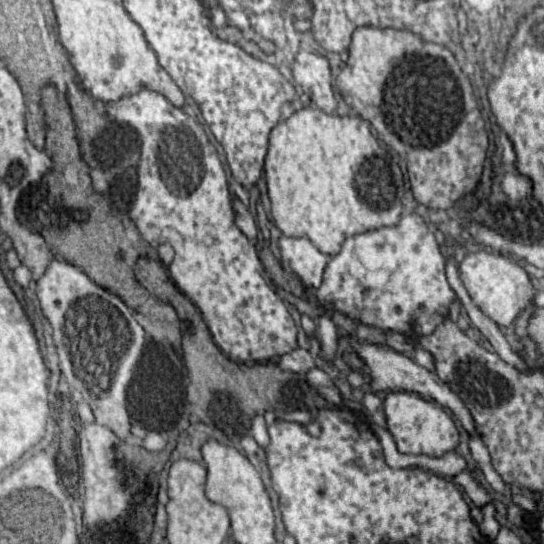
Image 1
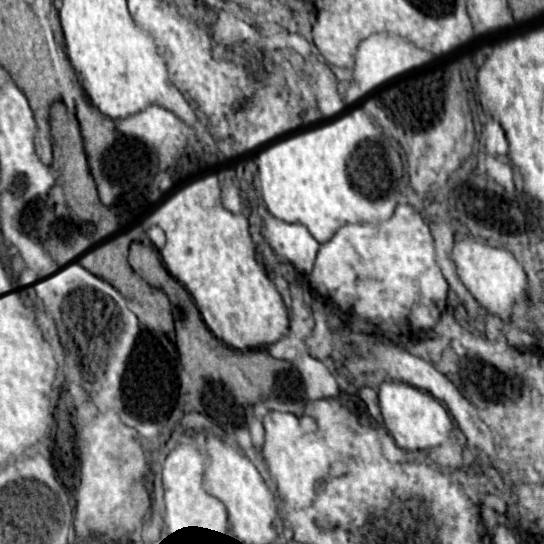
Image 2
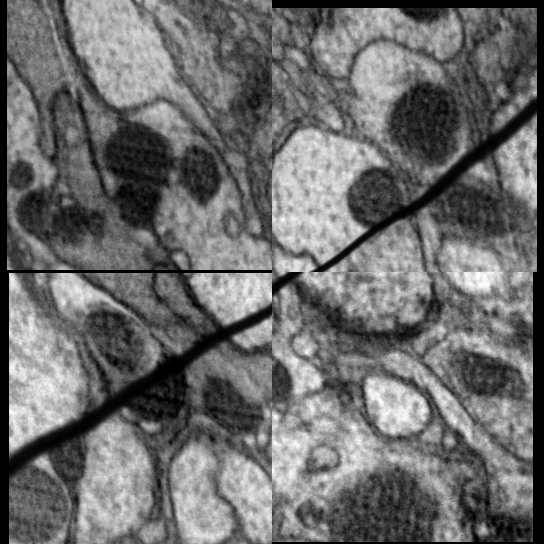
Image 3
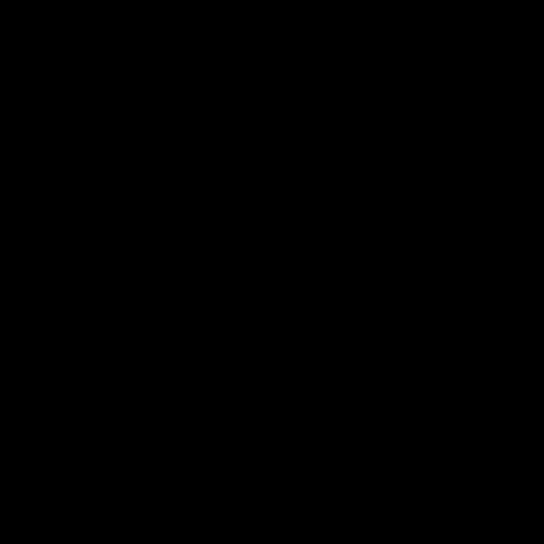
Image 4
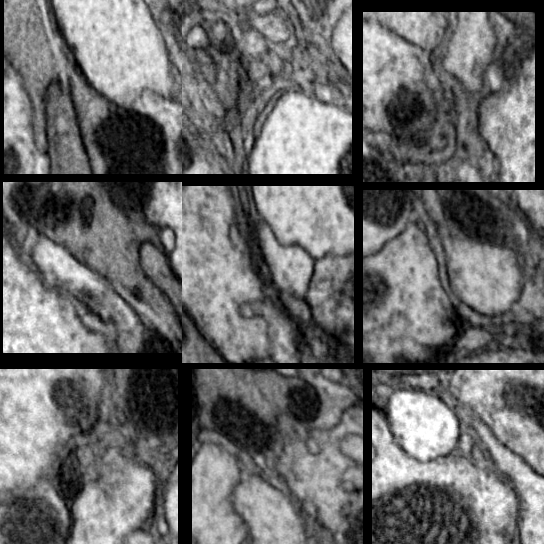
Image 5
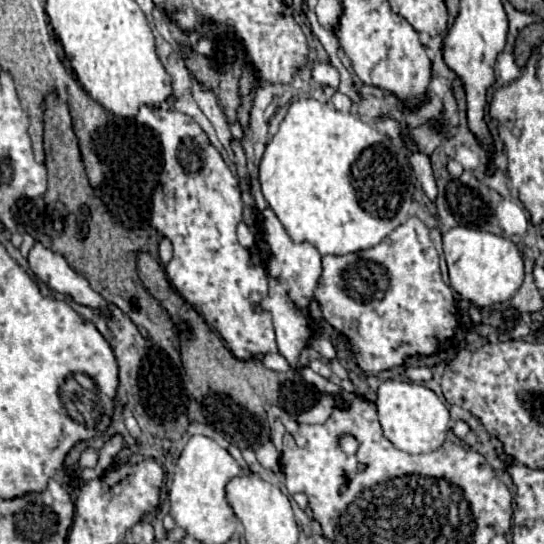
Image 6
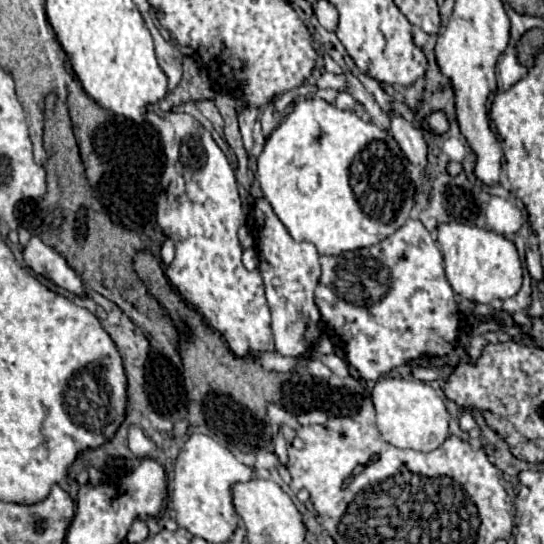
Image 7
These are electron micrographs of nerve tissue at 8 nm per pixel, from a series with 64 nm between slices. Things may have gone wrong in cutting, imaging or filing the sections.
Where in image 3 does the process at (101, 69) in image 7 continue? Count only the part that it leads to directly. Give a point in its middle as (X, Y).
(122, 51)

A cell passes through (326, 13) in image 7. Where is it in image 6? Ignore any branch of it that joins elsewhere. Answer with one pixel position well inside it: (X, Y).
(328, 9)

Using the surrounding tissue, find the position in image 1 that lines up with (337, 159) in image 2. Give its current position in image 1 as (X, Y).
(344, 173)

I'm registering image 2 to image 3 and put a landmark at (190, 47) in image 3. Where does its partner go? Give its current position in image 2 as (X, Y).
(183, 52)

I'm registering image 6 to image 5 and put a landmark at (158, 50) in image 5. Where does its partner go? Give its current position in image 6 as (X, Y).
(155, 58)

